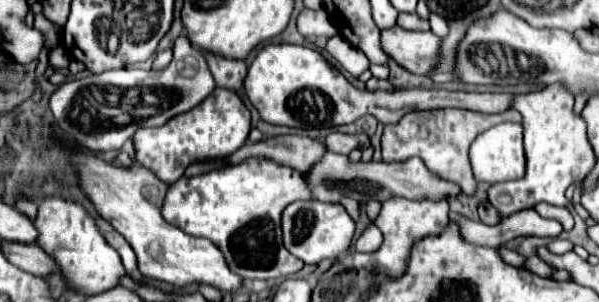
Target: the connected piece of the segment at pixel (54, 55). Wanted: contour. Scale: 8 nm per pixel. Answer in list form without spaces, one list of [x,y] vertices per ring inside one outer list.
[[[56,46],[50,50],[50,64],[54,68],[66,68],[70,64],[70,56],[68,50],[64,46]]]

